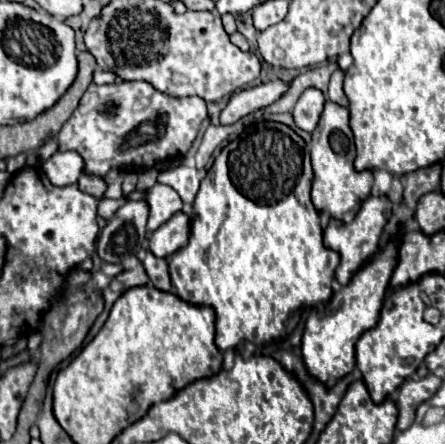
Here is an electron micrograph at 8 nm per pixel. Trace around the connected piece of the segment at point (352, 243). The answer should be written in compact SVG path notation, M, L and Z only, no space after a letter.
M370 196L368 200L364 200L360 212L356 214L356 218L350 224L344 224L340 220L328 222L328 228L324 230L324 246L340 254L340 266L336 268L336 280L342 286L348 284L348 280L366 264L366 260L372 260L372 256L378 252L378 240L380 240L384 224L388 222L390 212L392 212L392 202L388 204L388 198Z

